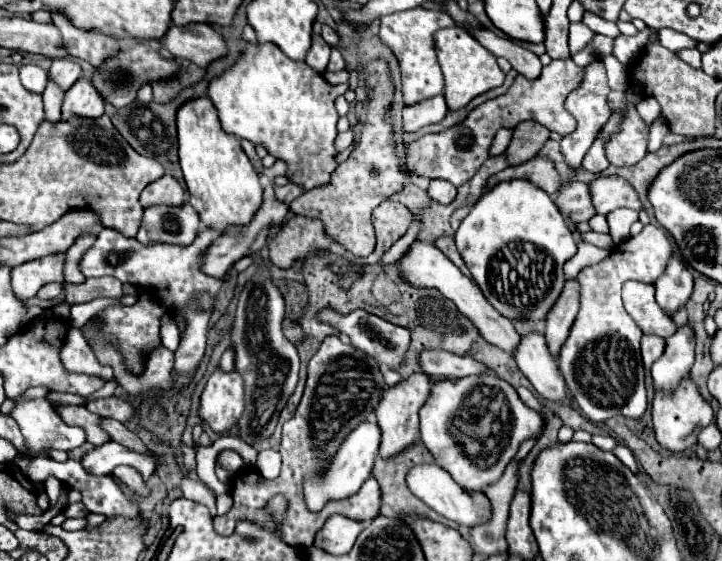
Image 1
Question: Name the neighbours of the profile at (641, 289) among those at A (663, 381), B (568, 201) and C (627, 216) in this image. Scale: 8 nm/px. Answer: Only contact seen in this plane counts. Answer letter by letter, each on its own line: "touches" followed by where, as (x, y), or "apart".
A: touches (671, 334)
B: apart
C: apart

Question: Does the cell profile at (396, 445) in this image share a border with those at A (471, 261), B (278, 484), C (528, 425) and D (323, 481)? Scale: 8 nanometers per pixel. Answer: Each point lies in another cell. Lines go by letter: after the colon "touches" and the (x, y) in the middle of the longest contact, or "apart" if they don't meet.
A: apart
B: touches (378, 401)
C: touches (419, 408)
D: touches (380, 436)

